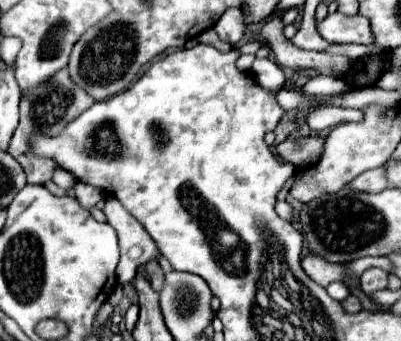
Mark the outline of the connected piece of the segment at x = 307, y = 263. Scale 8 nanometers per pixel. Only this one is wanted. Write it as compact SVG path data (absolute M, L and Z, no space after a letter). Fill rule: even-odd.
M308 254L306 258L302 258L302 268L320 286L328 286L330 282L344 280L344 264L336 266L324 262L324 258L320 258L318 254Z

